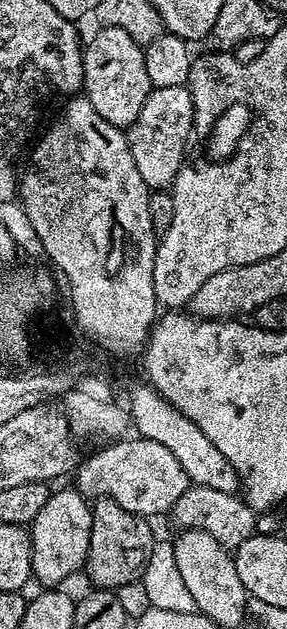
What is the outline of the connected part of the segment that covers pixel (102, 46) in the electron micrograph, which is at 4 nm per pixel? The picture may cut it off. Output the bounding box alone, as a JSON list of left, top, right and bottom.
[81,26,153,129]

